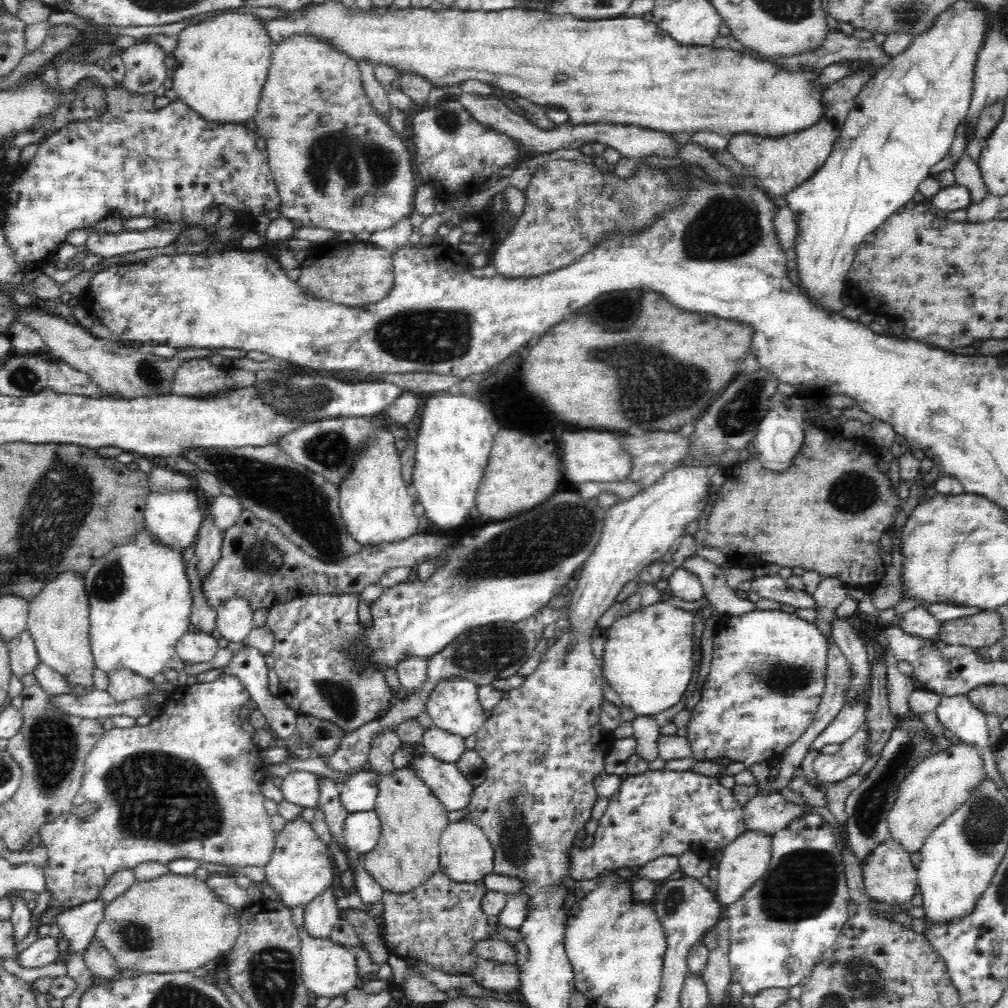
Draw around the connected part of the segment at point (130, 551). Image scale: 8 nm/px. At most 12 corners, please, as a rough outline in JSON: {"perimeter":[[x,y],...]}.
{"perimeter":[[146,526],[84,574],[95,664],[150,679],[188,632],[184,547]]}

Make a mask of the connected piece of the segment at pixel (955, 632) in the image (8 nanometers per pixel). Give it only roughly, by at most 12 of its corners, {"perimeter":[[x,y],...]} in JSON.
{"perimeter":[[992,610],[941,623],[934,639],[990,646],[1002,638]]}

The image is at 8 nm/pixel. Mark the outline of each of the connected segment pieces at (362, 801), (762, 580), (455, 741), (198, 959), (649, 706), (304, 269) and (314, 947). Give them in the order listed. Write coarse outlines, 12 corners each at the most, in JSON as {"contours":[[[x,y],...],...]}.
{"contours":[[[362,771],[339,786],[349,814],[374,810],[378,774]],[[779,574],[754,575],[760,598],[817,612],[815,598],[792,592]],[[432,725],[425,731],[426,751],[456,763],[468,751],[464,737]],[[194,875],[135,880],[93,940],[121,970],[224,957],[238,915]],[[656,602],[614,620],[601,681],[637,716],[684,698],[690,612]],[[365,237],[316,244],[305,296],[361,308],[384,301],[395,256]],[[304,932],[305,987],[330,999],[358,985],[356,959]]]}

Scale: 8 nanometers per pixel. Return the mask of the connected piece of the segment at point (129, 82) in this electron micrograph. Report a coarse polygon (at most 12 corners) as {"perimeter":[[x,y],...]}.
{"perimeter":[[142,39],[121,54],[128,94],[160,93],[169,56]]}

